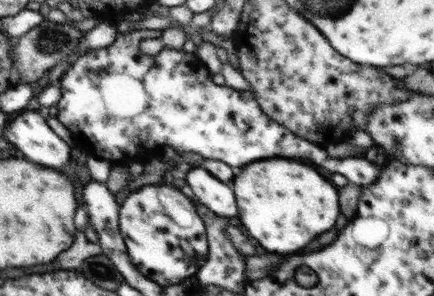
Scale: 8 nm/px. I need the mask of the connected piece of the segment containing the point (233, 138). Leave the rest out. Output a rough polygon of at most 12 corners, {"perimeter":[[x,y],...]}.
{"perimeter":[[118,33],[58,81],[56,117],[89,153],[159,148],[233,169],[302,157],[352,184],[386,163],[330,159],[216,85],[195,52]]}

